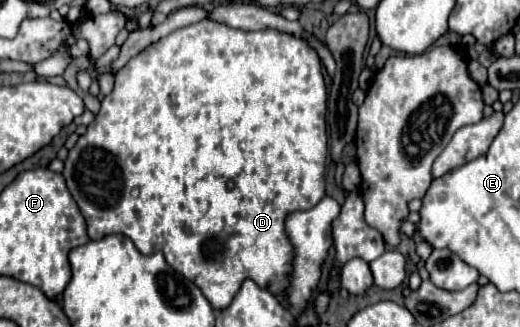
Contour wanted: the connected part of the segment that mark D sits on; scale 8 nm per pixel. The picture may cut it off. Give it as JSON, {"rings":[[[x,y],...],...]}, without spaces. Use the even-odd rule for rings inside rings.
{"rings":[[[202,19],[194,25],[174,29],[170,35],[148,45],[142,53],[138,53],[122,69],[118,69],[114,77],[116,77],[116,83],[112,93],[102,99],[102,107],[94,123],[88,125],[88,131],[78,139],[74,149],[70,149],[68,159],[64,163],[64,173],[62,173],[74,201],[78,203],[88,223],[89,238],[102,239],[112,233],[122,233],[134,241],[140,253],[148,255],[160,249],[166,261],[178,273],[184,273],[202,289],[204,297],[210,301],[214,309],[228,307],[246,277],[254,279],[260,287],[266,287],[278,297],[282,297],[284,293],[282,289],[286,287],[286,275],[292,269],[290,267],[292,245],[284,231],[284,219],[288,217],[288,213],[314,207],[324,197],[324,171],[326,171],[328,158],[326,133],[328,94],[324,75],[322,75],[322,63],[316,49],[312,49],[304,37],[280,33],[276,29],[242,31],[242,29],[232,29],[224,23]],[[228,179],[234,183],[232,189],[226,187]],[[134,187],[140,189],[138,199],[130,195]]]}

